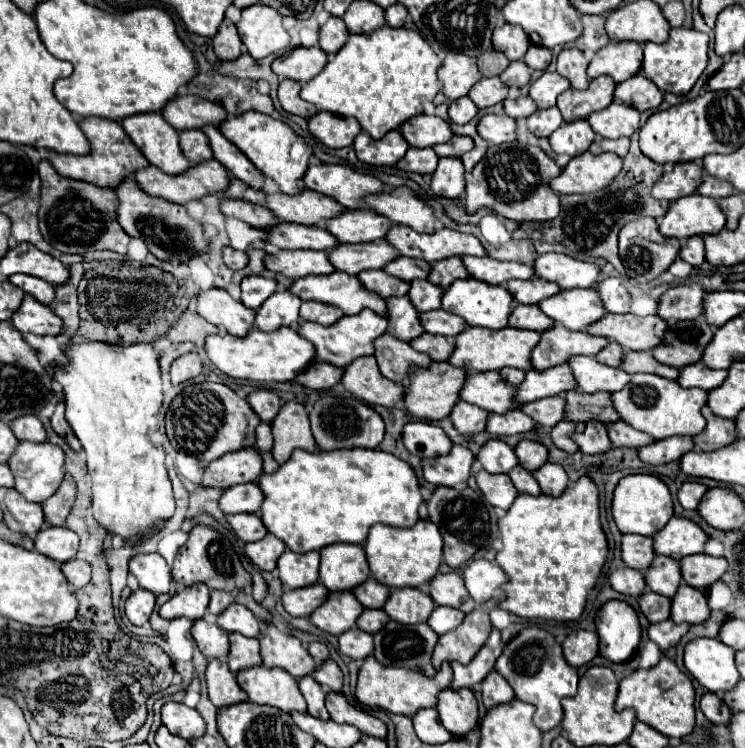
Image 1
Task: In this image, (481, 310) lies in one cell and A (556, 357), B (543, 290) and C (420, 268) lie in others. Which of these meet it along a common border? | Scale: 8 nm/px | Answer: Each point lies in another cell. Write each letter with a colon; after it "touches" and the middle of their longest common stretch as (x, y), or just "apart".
A: apart
B: touches (510, 294)
C: apart

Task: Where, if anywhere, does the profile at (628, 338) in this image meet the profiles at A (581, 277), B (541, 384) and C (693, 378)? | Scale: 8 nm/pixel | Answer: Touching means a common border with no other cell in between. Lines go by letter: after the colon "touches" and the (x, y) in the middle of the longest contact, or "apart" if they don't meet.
A: apart
B: apart
C: apart

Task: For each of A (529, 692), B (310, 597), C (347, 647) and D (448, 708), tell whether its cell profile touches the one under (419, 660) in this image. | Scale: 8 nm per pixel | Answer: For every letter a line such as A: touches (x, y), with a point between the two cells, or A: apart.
A: apart
B: apart
C: touches (373, 644)
D: apart

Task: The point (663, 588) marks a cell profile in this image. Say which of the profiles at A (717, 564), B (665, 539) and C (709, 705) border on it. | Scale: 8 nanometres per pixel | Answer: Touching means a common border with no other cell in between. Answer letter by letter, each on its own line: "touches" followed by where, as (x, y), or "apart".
A: touches (680, 572)
B: touches (669, 556)
C: apart

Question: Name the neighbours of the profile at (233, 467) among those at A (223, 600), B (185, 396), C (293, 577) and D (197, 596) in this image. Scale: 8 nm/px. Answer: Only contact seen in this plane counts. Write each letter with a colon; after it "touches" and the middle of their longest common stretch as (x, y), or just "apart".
A: apart
B: touches (229, 452)
C: apart
D: apart

